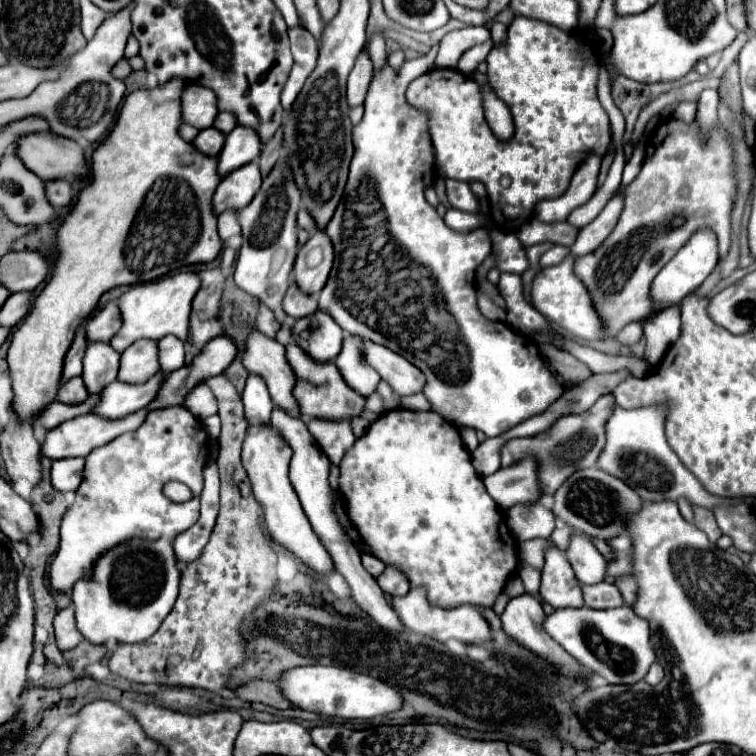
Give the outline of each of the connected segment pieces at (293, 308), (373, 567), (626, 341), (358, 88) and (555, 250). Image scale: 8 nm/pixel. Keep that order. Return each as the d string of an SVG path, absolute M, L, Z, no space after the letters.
M291 283L283 299L283 311L293 319L313 315L317 311L317 299L313 295L305 295L303 291L297 289L295 283Z
M363 553L363 555L361 555L361 561L363 561L363 567L365 567L367 571L377 571L377 573L385 571L385 565L383 565L377 557L373 557L371 553Z
M633 321L633 323L627 323L615 335L615 341L621 345L635 345L641 337L643 337L643 321Z
M363 49L359 53L359 57L355 59L355 65L353 65L353 69L349 73L349 81L347 81L347 101L351 107L361 105L365 101L365 93L367 93L371 75L373 75L373 63L369 59L367 49Z
M555 245L551 247L543 257L541 257L541 267L547 267L547 265L555 265L555 263L561 263L563 259L567 257L567 247L561 247L561 245Z

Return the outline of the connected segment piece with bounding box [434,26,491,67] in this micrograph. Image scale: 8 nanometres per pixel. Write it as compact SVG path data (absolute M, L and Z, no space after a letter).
M466 27L447 33L439 43L439 50L434 64L437 67L455 67L463 51L485 43L489 39L485 27Z

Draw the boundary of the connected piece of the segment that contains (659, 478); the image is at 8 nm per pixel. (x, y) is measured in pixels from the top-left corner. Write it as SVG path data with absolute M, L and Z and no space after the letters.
M615 407L611 419L605 425L607 443L605 443L603 453L599 455L597 467L601 467L603 471L609 471L621 481L627 481L627 485L633 491L637 491L645 503L663 501L663 499L677 501L679 497L685 497L689 499L689 503L701 505L707 509L719 503L739 503L737 499L735 501L717 499L715 495L709 495L701 487L695 475L687 471L687 467L679 461L679 457L667 445L665 433L663 433L663 421L665 421L663 407L647 407L647 409L633 409L633 411Z

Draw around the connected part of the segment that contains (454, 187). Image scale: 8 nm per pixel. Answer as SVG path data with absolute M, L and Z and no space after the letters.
M445 179L445 185L447 185L447 195L449 195L451 207L457 207L459 211L479 211L479 201L471 193L471 189L465 181Z

